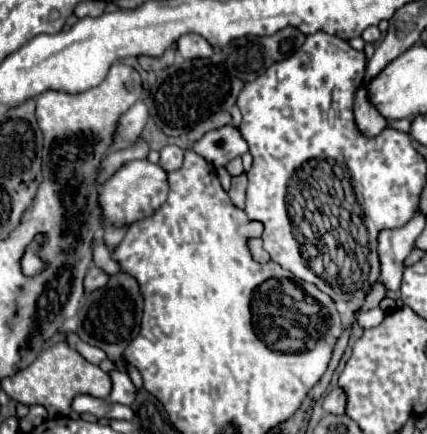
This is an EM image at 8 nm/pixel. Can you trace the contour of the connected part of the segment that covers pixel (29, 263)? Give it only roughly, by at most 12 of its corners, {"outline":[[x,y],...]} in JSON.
{"outline":[[42,238],[30,244],[22,258],[22,272],[36,276],[44,270],[44,262],[38,258]]}

